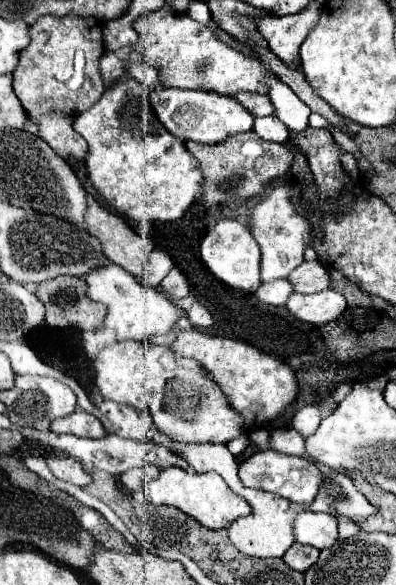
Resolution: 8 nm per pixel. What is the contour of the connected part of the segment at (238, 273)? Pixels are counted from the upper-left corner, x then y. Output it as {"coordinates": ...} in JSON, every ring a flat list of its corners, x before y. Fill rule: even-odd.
{"coordinates":[[238,219,216,221,208,229,208,233,200,245,200,255,202,255,202,261,206,263,206,267,226,285,230,285,234,289,250,291,250,293,254,293,254,289,258,289,258,285,260,285,260,247,254,241,248,225,240,223]]}

